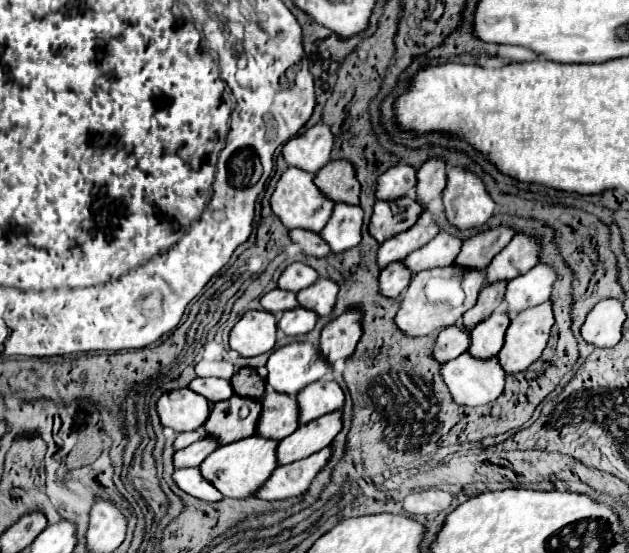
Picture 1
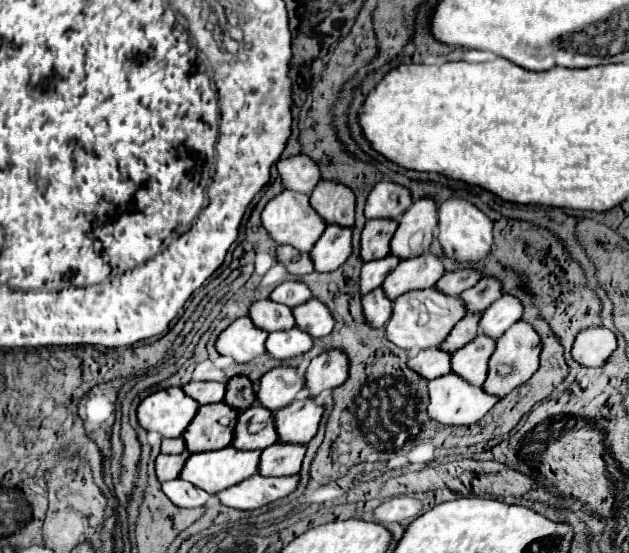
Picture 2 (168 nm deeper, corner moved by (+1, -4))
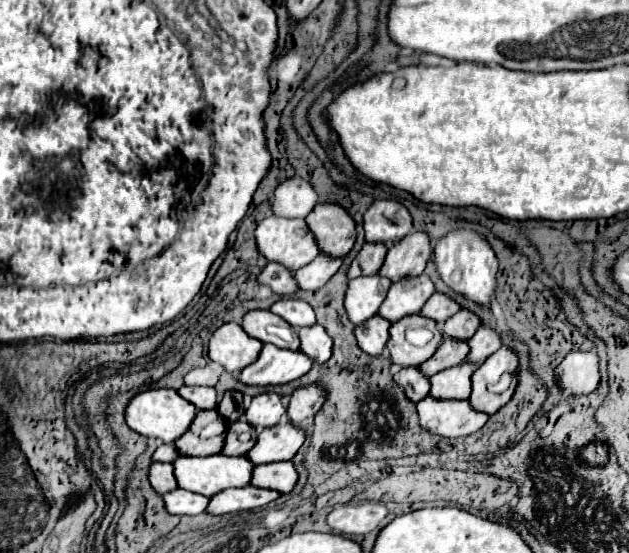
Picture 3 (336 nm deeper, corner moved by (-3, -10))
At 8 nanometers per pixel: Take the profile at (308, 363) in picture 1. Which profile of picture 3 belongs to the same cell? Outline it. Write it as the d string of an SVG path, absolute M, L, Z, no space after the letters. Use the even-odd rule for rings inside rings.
M261 393L253 397L249 409L245 411L245 419L253 427L263 429L263 427L277 425L283 413L285 413L285 405L277 393Z

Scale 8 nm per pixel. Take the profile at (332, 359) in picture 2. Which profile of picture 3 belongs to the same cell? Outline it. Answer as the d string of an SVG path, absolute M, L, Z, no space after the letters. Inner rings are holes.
M307 385L297 389L287 405L287 417L291 423L301 425L305 419L313 417L325 401L325 391L315 385Z

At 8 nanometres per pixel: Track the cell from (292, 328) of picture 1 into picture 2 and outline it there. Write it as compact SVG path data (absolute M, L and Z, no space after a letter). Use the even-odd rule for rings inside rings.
M289 329L283 333L271 333L265 341L267 351L275 357L275 359L289 359L295 357L299 353L309 351L313 345L313 339L307 337L307 333L303 333L301 329Z

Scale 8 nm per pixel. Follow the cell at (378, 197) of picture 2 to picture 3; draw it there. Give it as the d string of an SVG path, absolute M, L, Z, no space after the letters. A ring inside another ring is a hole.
M391 199L375 201L365 213L365 241L391 245L413 231L413 221L409 211Z

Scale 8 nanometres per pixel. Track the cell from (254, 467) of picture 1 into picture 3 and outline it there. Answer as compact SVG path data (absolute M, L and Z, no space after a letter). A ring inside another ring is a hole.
M223 453L211 457L183 457L173 461L173 473L181 489L213 497L229 487L247 487L251 483L253 465L247 457L227 457Z

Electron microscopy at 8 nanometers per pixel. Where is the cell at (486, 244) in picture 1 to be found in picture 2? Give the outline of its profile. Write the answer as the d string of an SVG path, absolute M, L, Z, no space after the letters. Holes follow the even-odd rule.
M457 269L457 271L449 271L445 273L439 281L437 281L437 289L447 293L447 295L461 295L465 289L473 287L475 283L479 283L483 279L483 271L475 271L475 269Z

